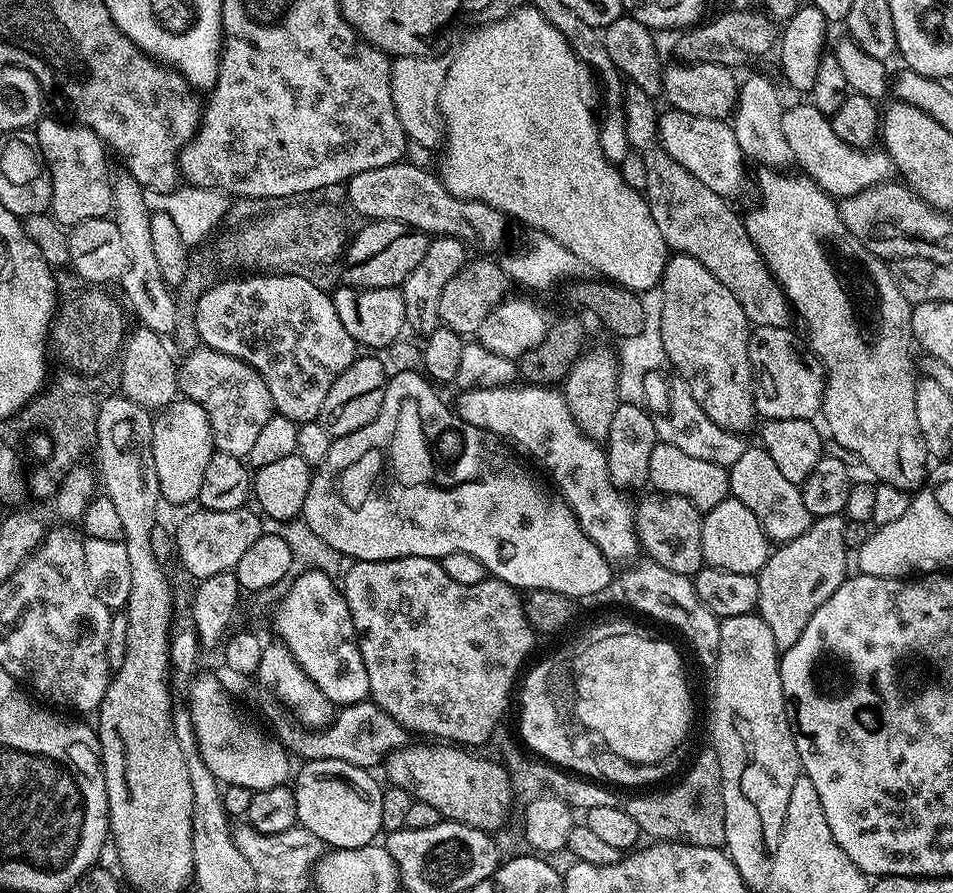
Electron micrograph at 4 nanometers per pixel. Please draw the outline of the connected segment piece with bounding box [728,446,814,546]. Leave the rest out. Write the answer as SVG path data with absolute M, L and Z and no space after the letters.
M759 446L745 447L742 458L734 462L728 469L728 490L731 499L742 502L754 518L762 526L773 545L779 546L798 538L798 534L805 532L811 525L814 517L806 510L806 502L802 502L800 485L788 481L778 470L770 454Z

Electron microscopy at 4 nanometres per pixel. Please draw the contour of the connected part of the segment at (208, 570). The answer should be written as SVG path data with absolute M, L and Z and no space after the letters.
M245 506L238 510L205 509L190 513L181 522L180 529L175 529L174 532L175 555L178 560L180 556L181 566L190 575L196 576L197 581L235 570L242 554L246 554L246 550L250 550L250 546L254 546L254 542L258 542L262 534L261 517L250 509L251 507Z

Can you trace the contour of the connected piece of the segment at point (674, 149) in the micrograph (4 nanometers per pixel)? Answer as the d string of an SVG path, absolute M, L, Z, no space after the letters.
M675 110L667 111L661 111L656 122L656 135L664 152L719 196L733 198L738 195L744 188L746 157L738 146L738 138L734 138L731 123L688 116Z

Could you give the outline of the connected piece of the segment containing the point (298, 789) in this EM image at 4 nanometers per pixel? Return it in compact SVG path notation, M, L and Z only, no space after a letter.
M309 760L299 765L294 791L296 818L308 835L317 836L329 849L361 848L382 832L382 784L367 768L341 760Z

